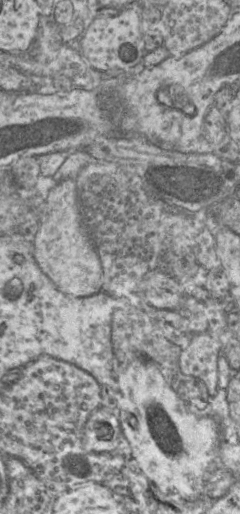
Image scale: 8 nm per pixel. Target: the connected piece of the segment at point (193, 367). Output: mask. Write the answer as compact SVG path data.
M207 331L194 333L188 346L181 349L179 370L185 376L201 379L211 397L218 391L219 342Z

